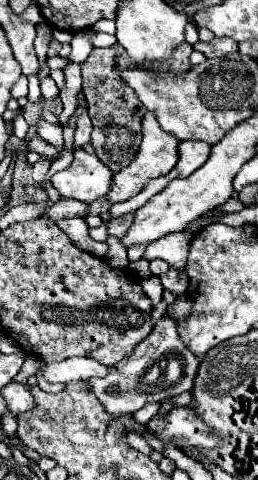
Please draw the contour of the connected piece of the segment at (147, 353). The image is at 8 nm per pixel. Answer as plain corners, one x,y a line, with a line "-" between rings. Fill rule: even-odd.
162,316
162,318
156,322
152,334
150,334
144,342
140,342
140,344
134,348
134,352
132,352
128,358
124,358
124,362
118,362
116,366
112,366
110,372
108,372
108,376
88,380
90,386
92,386
92,390
94,390
96,396
100,398
102,406
104,406
112,416
134,414
136,410
140,410
140,408
142,408
144,404
148,404
148,402
160,402
160,400
166,398
166,396
178,396
178,394
182,394
182,392
186,392
186,390
192,390
192,380
194,380
194,376
196,376
196,370
198,370
198,364
200,364
200,362
198,362
198,358
184,346
184,342
182,342
182,338
180,338
180,334
178,334
178,330
176,330
176,324
178,324
178,322
176,322
174,318
-
168,352
180,352
182,356
186,356
186,374
182,376
182,380
176,382
174,386
166,388
166,390
160,390
160,392
144,392
144,390
140,390
140,378
148,372
150,366
154,366
154,364
156,364
160,358
164,358

